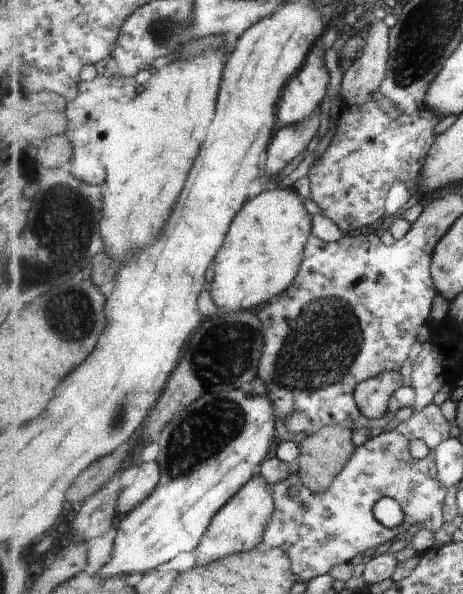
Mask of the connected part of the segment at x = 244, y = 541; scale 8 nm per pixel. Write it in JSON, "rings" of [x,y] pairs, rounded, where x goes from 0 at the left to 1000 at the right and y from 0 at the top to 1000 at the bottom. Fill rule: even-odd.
{"rings":[[[559,805],[544,806],[475,862],[464,869],[456,889],[428,921],[428,953],[449,953],[467,943],[479,943],[497,933],[540,929],[540,926],[568,921],[570,899],[594,870],[596,816],[579,811],[575,805],[564,811]]]}

